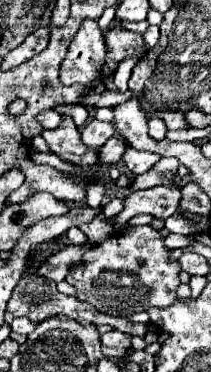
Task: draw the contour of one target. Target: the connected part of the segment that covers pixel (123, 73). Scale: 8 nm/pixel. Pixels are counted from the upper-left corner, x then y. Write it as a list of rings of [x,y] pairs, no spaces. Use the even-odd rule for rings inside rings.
[[[130,57],[130,59],[124,59],[120,63],[120,67],[116,69],[114,73],[114,85],[118,87],[118,91],[128,91],[128,79],[130,79],[130,73],[132,73],[132,67],[138,63],[136,57]]]

